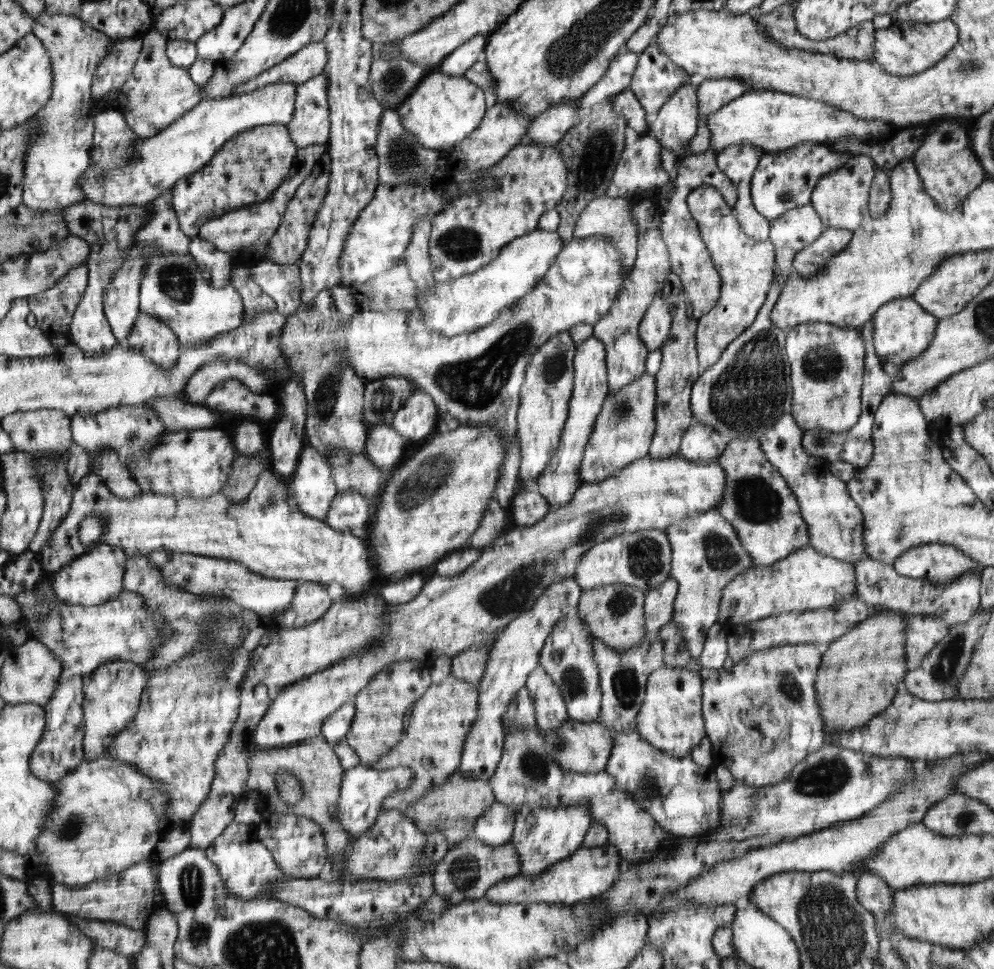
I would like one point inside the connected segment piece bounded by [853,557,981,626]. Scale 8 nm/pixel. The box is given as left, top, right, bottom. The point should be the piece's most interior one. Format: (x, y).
(877, 584)

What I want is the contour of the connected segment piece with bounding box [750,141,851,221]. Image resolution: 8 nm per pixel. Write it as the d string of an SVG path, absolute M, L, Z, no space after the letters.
M798 143L775 153L764 152L750 178L750 196L755 211L767 221L775 220L787 210L809 205L813 186L825 173L840 168L851 156L832 151L825 144Z

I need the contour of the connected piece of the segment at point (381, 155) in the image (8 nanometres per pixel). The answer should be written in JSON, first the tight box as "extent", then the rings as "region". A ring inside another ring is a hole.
{"extent":[376,108,449,187],"region":[[[383,108],[383,116],[380,117],[379,132],[376,134],[376,157],[379,166],[377,167],[378,183],[389,187],[403,187],[404,185],[413,186],[413,181],[426,174],[426,178],[431,182],[435,177],[442,176],[449,168],[442,152],[421,146],[417,137],[402,127],[400,114],[391,108]]]}

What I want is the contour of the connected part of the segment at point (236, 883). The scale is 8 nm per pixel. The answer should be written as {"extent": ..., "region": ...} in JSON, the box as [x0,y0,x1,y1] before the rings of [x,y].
{"extent":[204,824,291,899],"region":[[[228,824],[219,837],[205,848],[204,853],[216,866],[226,889],[240,899],[270,898],[270,886],[291,879],[275,863],[272,853],[256,838],[256,824]]]}

